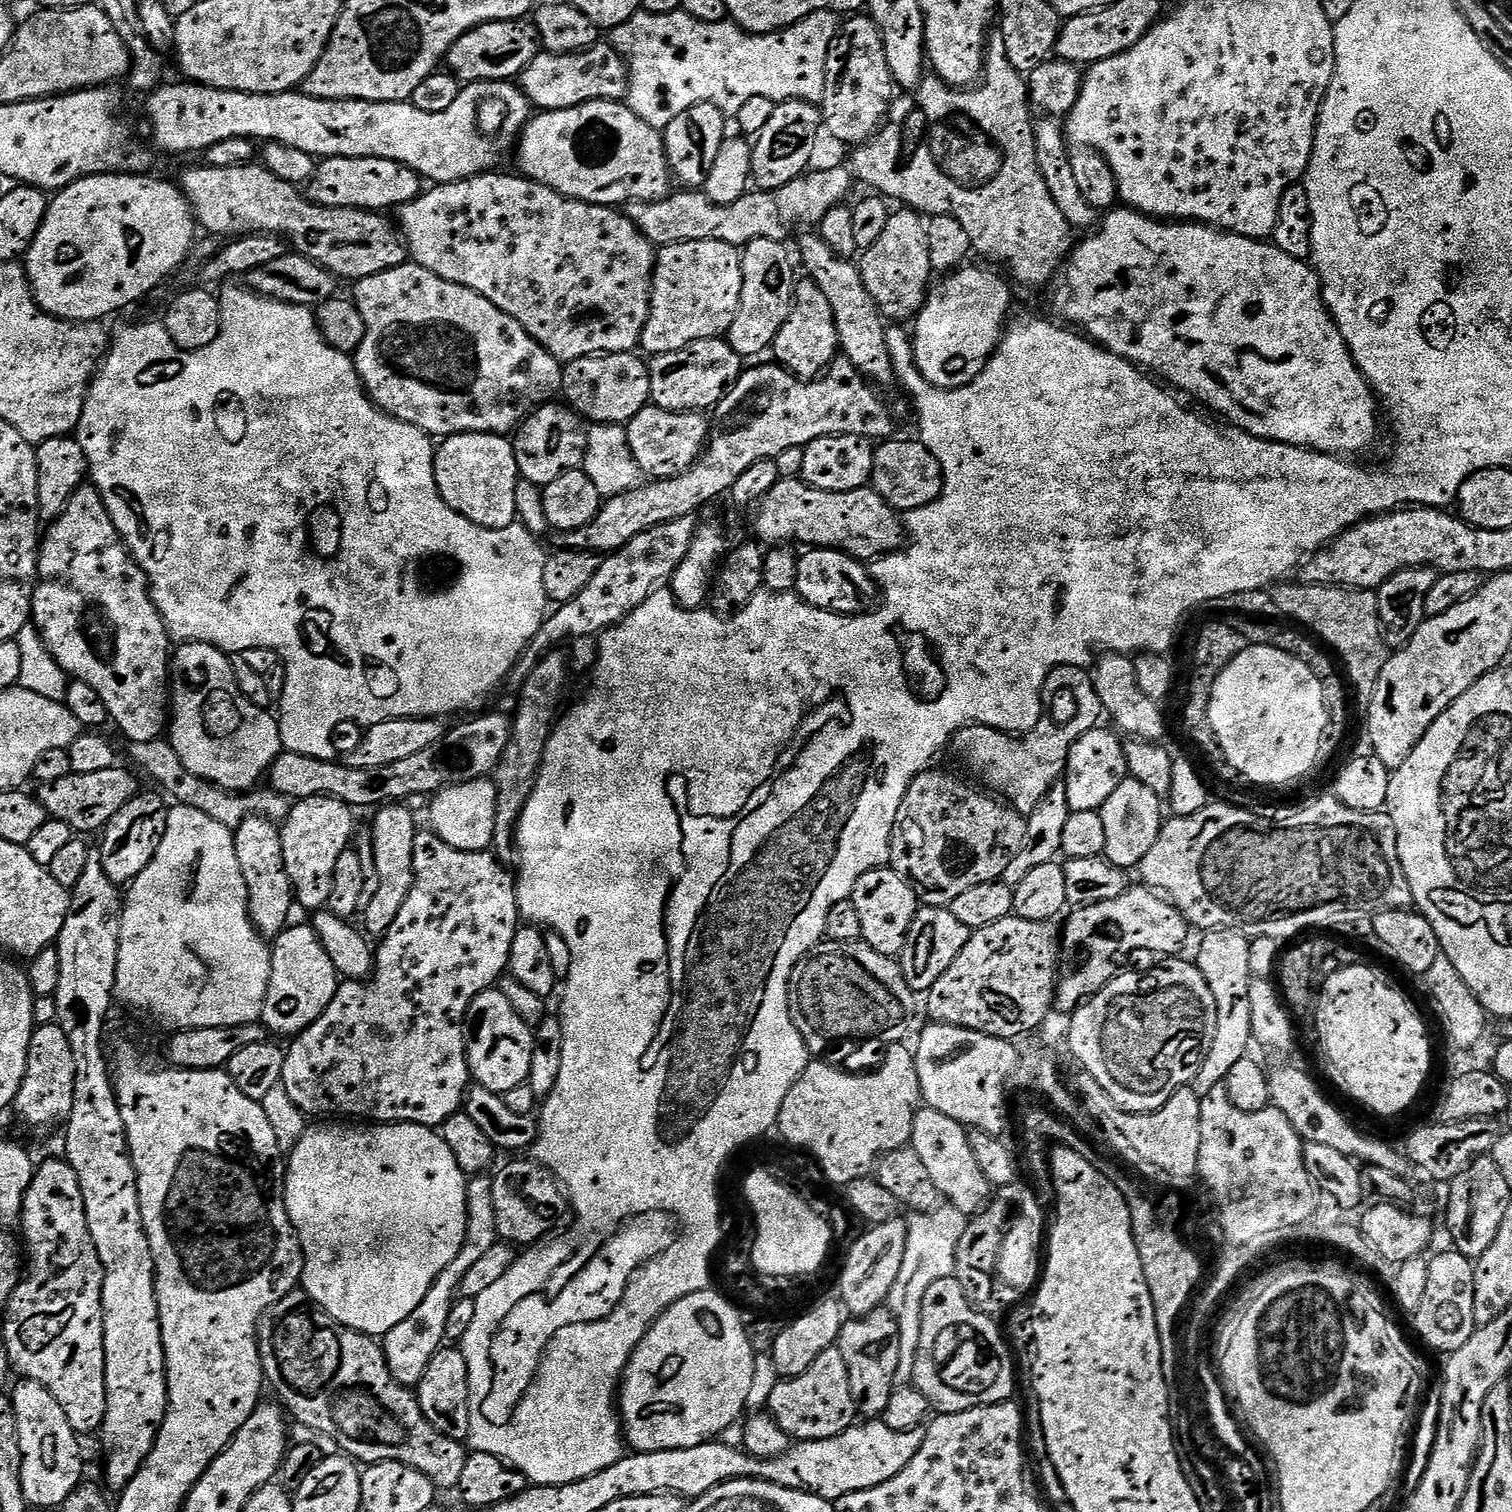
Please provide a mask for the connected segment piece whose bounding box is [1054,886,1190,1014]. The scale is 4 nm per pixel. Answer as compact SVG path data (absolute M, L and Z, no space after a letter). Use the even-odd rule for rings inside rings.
M1129 886L1123 894L1118 898L1110 898L1110 902L1098 902L1097 904L1091 904L1085 908L1077 907L1076 912L1068 921L1064 924L1064 936L1059 937L1058 940L1058 971L1056 974L1056 996L1054 999L1054 1004L1057 1009L1061 1008L1065 1014L1071 1014L1084 1003L1085 1000L1089 1000L1094 994L1098 994L1103 990L1107 984L1112 981L1112 979L1118 975L1118 973L1125 967L1124 959L1127 958L1131 952L1172 952L1168 954L1176 954L1180 947L1188 940L1188 932L1190 933L1190 925L1187 920L1185 920L1182 913L1179 912L1173 904L1168 903L1167 899L1161 898L1153 889L1147 886Z

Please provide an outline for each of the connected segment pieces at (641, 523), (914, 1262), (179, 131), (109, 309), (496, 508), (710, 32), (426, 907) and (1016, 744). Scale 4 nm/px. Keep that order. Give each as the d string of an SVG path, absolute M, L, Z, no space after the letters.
M837 355L828 365L826 371L815 380L801 380L799 376L780 367L775 362L760 364L757 368L745 367L740 377L732 383L731 388L714 409L710 420L710 435L708 443L699 458L682 473L681 476L672 476L669 480L653 479L651 482L641 483L628 492L609 496L601 503L598 514L586 526L573 532L556 532L557 549L577 548L583 552L607 554L617 552L630 538L642 534L659 524L677 520L683 516L699 513L703 504L711 502L715 496L731 493L734 482L754 466L754 462L775 460L786 450L803 448L804 445L814 442L823 436L837 436L838 434L858 434L873 442L883 442L893 435L896 420L888 409L888 404L876 392L869 381L856 369L854 362L850 362L844 355Z
M947 1202L941 1203L930 1212L913 1212L907 1217L906 1258L902 1258L898 1282L894 1282L894 1290L889 1294L887 1303L900 1331L896 1375L898 1388L906 1388L912 1384L914 1358L918 1358L918 1334L922 1330L922 1298L926 1298L926 1290L930 1290L930 1286L934 1286L938 1278L956 1275L956 1258L960 1254L960 1243L968 1229L969 1219L969 1213L958 1210Z
M483 80L473 84L464 84L458 94L458 99L449 106L447 110L442 110L442 114L430 114L426 110L418 110L410 102L370 102L369 100L323 100L309 96L303 90L293 90L291 92L271 92L270 94L254 94L253 92L235 92L225 88L211 88L205 84L195 82L183 82L184 84L169 84L164 82L153 92L147 93L144 104L144 112L148 115L148 124L152 127L152 140L164 152L196 152L202 154L210 146L218 142L226 142L226 138L242 138L243 140L255 140L257 142L273 142L276 144L285 144L288 148L302 150L306 154L329 160L330 158L382 158L390 162L405 164L410 170L414 170L425 181L433 185L449 184L465 180L471 176L481 176L484 172L491 172L499 169L500 163L504 160L504 155L511 153L515 149L521 132L525 124L528 123L533 115L533 105L529 103L526 94L520 89L519 83L511 80Z
M144 174L87 176L75 180L68 188L61 188L51 197L42 226L26 253L28 281L43 312L73 322L103 321L103 316L112 316L138 303L187 256L189 259L198 225L188 199L175 183L148 178Z
M459 432L435 445L434 478L440 497L479 528L505 528L517 523L514 490L521 480L513 441L495 432Z
M641 10L611 29L610 43L628 65L628 108L634 110L642 122L663 130L674 122L674 118L678 118L678 114L689 112L699 104L718 106L718 110L722 110L728 118L735 118L738 110L742 110L750 98L759 96L777 102L795 98L820 104L826 86L826 58L830 54L830 46L836 41L840 25L837 13L815 12L781 32L754 34L731 22L698 22L698 18L690 18L690 14L683 10L674 14L650 14Z
M420 830L416 833L414 846L414 886L402 902L402 910L398 910L398 918L390 926L390 930L379 941L374 952L374 971L367 980L344 980L337 987L330 1006L305 1032L300 1033L287 1045L284 1065L282 1066L281 1085L296 1107L309 1117L316 1118L355 1118L360 1122L375 1122L377 1124L421 1124L423 1128L439 1129L440 1125L461 1111L464 1107L464 1097L470 1087L468 1070L468 1042L466 1039L466 1021L468 1007L478 994L489 991L508 972L510 946L514 946L514 934L521 927L522 917L516 901L516 880L504 868L505 865L491 851L463 852L454 850L442 838L438 838L431 830Z
M1063 664L1054 669L1044 683L1044 696L1060 696L1056 704L1064 708L1068 717L1055 720L1051 714L1045 714L1032 732L1023 734L999 732L985 724L970 724L960 729L950 741L951 751L956 751L989 784L987 787L993 793L1001 792L996 794L1025 818L1047 798L1055 784L1061 783L1074 742L1097 727L1104 716L1104 707L1098 698L1098 690L1094 690L1091 675L1078 666Z

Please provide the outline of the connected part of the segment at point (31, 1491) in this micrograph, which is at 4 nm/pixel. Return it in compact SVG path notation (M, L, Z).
M21 1379L19 1383L16 1389L11 1389L10 1399L18 1422L18 1442L22 1446L22 1488L33 1509L59 1509L70 1498L70 1490L86 1476L84 1456L80 1453L81 1437L70 1426L66 1410L58 1406L58 1398L42 1382Z

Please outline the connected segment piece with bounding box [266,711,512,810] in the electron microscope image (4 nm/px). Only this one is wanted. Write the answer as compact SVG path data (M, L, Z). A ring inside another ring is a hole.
M487 712L480 714L485 716L477 715L475 718L465 719L468 721L457 728L449 727L444 737L434 742L434 746L427 750L421 750L411 758L394 762L391 766L378 766L378 770L358 770L335 759L319 760L306 754L281 751L278 759L272 763L266 780L267 783L272 783L273 790L278 795L285 796L288 802L315 796L333 796L353 810L376 810L393 802L411 801L411 796L428 798L443 788L462 782L482 780L495 773L506 750L506 742L510 742L512 721L500 712ZM476 718L477 720L472 720Z

